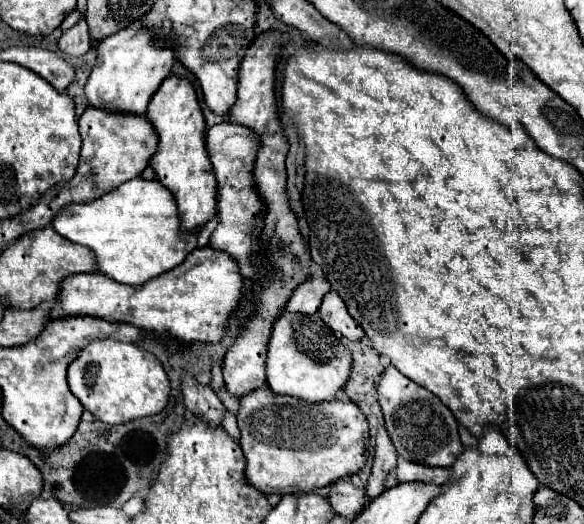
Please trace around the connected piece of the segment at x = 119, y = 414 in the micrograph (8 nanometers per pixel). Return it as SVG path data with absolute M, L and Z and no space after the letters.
M113 339L93 341L89 347L85 347L71 363L67 379L73 395L79 397L83 407L89 409L95 419L109 425L157 415L167 405L171 393L167 373L153 353L141 351L133 343Z

